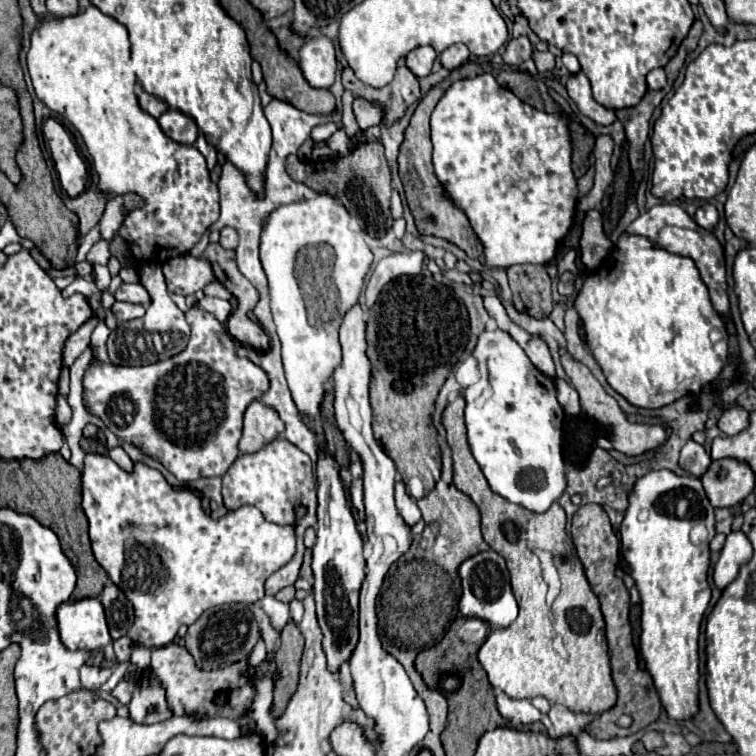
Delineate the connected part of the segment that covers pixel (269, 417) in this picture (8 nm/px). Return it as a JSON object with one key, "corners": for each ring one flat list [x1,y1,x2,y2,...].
{"corners":[[260,400,250,402,244,412,244,432,240,438,240,452,256,452,268,442,278,438,284,432,284,422,280,420,274,408,268,408]]}

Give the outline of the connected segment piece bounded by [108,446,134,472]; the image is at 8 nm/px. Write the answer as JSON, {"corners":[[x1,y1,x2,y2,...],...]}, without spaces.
{"corners":[[116,446,116,448,112,448,110,452,108,452,108,456,124,470,124,472,132,472,134,470,134,464,132,464,132,460,128,458,128,454,122,450,122,446]]}

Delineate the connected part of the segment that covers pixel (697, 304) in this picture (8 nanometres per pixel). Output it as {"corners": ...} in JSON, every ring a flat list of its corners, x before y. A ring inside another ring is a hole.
{"corners":[[622,234,614,252,610,254,608,260,592,274,588,276,588,280,584,282,578,298,576,298,576,310,580,314,580,318,584,320,584,328,586,328,586,340,588,340,588,348,590,348,590,354,594,356,594,360,600,364,606,380,610,382,610,386,622,394,630,404,634,406,640,406,640,408,662,408,670,402,676,402,678,398,690,394,690,392,700,392,702,386,714,378,720,376,726,360,728,360,728,336,724,332,724,320,722,316,714,310,710,298,708,298,708,288,706,284,702,282,700,274,698,274,698,268,694,266,694,262,690,258,682,258,682,256,676,256,676,254,670,254,666,250,660,250,660,248,654,248,646,238,642,236,628,236,628,234],[712,330,720,330,724,332,724,336,718,340,718,342,712,342,710,338,710,332]]}

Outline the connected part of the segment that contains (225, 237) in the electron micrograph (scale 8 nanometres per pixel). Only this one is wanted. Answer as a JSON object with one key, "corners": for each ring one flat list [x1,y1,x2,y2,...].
{"corners":[[224,228,220,232,220,244,226,248,226,250,234,250,238,246,238,234,234,228]]}

